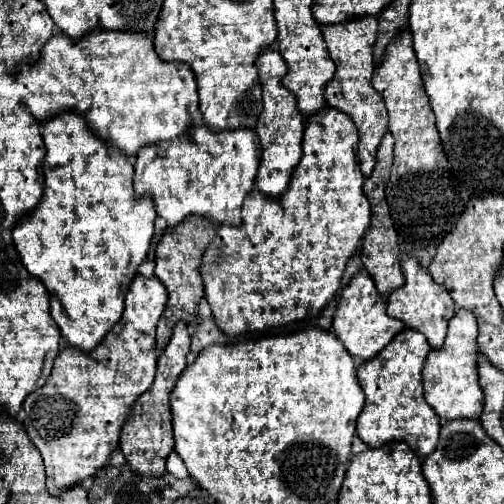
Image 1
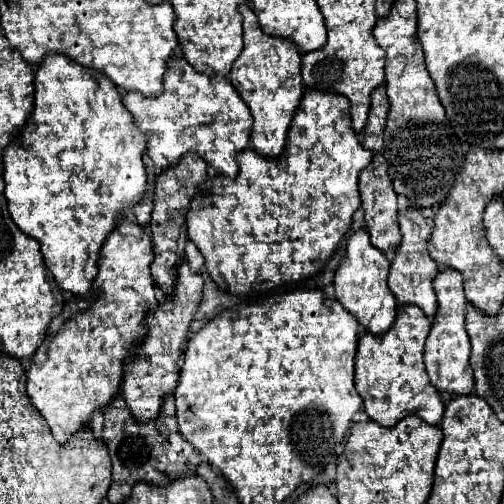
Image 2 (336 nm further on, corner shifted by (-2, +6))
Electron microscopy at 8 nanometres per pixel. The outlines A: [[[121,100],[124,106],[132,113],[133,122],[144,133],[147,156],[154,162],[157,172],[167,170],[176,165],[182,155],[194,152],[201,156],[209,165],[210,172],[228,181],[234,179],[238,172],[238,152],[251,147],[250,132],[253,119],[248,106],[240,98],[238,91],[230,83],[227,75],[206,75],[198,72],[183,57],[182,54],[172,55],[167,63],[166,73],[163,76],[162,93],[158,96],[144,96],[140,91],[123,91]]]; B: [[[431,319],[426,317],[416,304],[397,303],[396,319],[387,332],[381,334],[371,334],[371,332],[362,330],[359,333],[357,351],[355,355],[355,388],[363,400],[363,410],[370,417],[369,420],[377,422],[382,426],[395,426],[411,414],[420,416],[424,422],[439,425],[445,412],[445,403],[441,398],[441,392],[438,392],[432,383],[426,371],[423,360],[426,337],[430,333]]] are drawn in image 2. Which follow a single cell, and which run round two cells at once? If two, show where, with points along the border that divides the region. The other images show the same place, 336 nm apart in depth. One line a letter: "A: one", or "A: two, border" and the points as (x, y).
A: one
B: one

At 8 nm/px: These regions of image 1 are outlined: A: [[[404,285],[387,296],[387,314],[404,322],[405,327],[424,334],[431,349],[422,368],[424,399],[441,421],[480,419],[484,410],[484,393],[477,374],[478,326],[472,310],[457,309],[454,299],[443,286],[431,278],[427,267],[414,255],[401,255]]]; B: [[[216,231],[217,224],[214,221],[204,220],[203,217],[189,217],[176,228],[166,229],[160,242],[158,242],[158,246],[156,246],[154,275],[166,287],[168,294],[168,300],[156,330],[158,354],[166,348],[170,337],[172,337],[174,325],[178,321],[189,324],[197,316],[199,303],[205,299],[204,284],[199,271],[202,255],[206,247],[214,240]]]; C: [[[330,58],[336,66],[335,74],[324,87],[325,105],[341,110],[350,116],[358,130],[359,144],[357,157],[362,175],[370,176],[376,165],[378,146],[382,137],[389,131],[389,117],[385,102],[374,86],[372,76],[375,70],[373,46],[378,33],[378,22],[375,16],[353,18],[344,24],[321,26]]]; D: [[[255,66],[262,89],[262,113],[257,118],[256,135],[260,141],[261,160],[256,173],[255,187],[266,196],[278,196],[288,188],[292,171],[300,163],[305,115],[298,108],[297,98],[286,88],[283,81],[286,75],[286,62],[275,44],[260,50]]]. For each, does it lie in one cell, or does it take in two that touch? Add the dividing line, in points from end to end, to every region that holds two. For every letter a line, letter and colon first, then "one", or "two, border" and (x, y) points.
A: two, border (456, 308), (448, 320), (443, 342), (439, 347), (431, 349)
B: one
C: one
D: one

